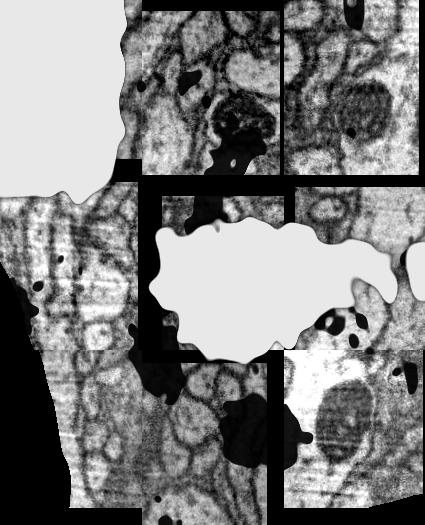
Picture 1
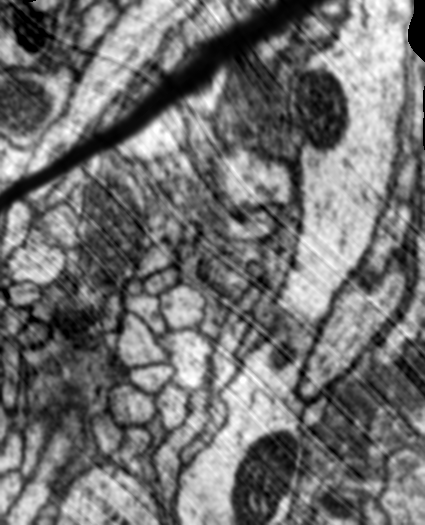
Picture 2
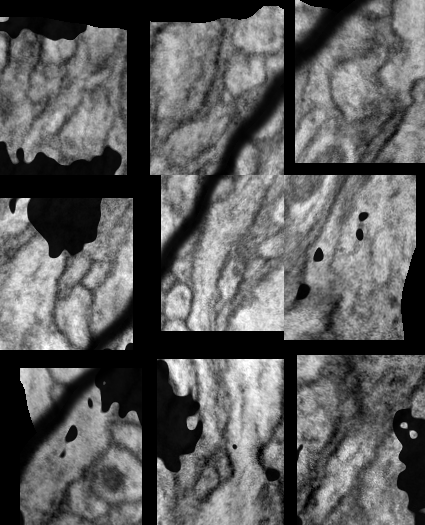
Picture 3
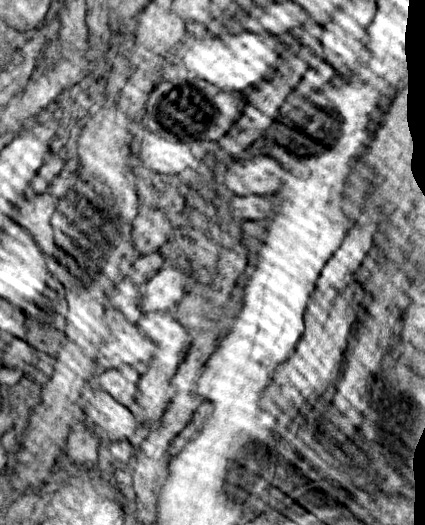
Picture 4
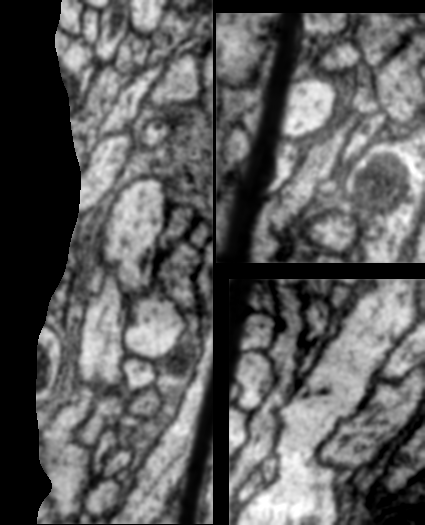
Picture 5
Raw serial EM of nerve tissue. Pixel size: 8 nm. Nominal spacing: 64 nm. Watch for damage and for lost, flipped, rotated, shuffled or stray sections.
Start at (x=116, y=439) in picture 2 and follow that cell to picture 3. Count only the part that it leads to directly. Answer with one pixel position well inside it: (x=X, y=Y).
(x=84, y=504)

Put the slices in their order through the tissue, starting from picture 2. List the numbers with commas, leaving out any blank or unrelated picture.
2, 1, 4, 5, 3

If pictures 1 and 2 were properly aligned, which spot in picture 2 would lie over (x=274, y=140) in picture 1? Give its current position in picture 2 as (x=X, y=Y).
(x=217, y=106)

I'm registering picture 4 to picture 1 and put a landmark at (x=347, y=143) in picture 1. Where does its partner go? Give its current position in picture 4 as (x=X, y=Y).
(x=286, y=156)

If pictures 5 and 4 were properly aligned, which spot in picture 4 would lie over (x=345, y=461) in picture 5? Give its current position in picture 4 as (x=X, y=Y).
(x=279, y=414)

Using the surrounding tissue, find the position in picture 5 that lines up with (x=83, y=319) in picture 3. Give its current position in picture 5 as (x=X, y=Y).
(x=194, y=280)

